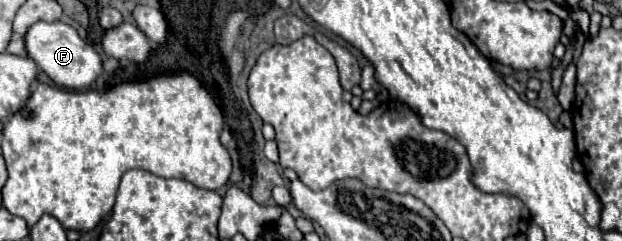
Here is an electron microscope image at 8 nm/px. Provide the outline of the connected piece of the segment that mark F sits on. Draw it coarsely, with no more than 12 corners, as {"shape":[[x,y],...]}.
{"shape":[[36,22],[28,56],[58,86],[86,90],[100,54],[66,22]]}

